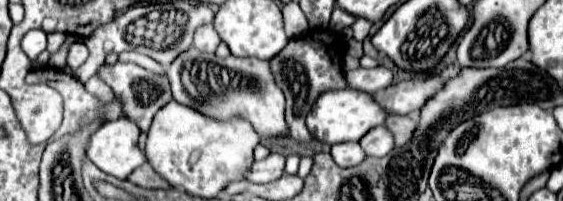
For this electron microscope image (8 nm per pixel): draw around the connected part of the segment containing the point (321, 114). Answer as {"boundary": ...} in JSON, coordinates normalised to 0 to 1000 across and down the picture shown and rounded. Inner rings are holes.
{"boundary":[[[616,433],[616,443],[581,453],[567,473],[567,493],[560,502],[560,522],[545,572],[545,642],[556,672],[556,692],[574,701],[581,721],[595,721],[613,701],[638,701],[659,632],[680,622],[684,582],[687,582],[687,552],[680,552],[655,463]]]}

